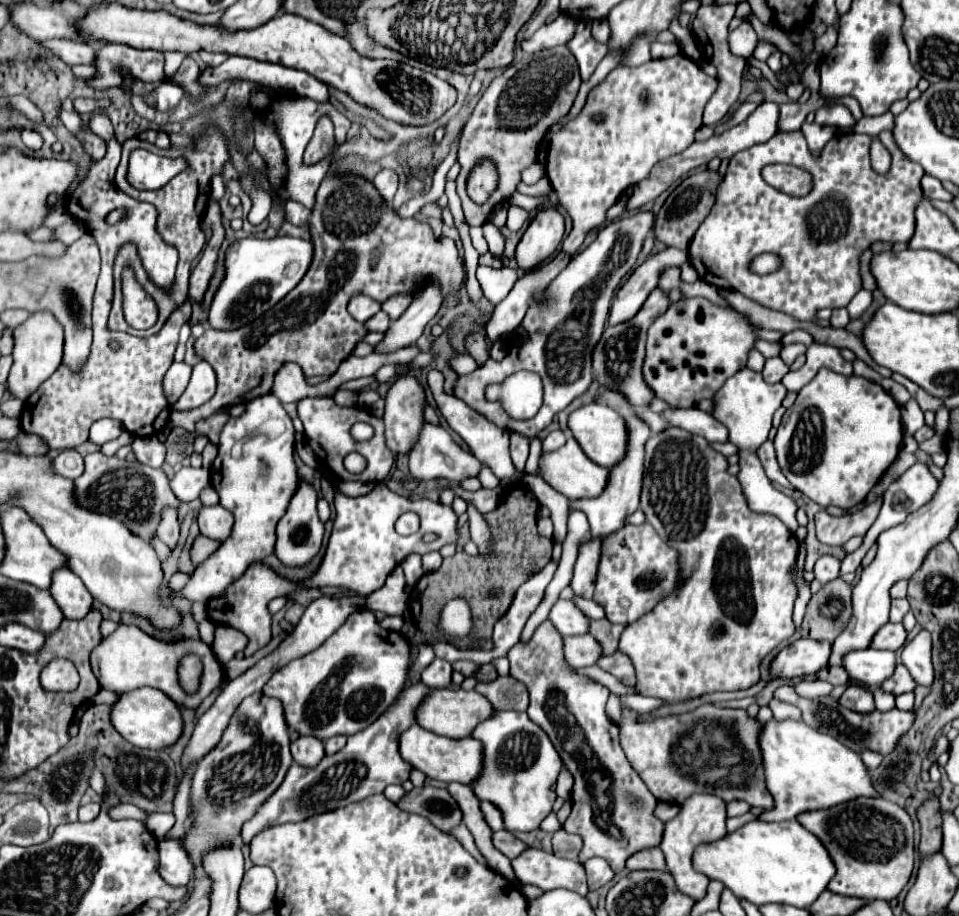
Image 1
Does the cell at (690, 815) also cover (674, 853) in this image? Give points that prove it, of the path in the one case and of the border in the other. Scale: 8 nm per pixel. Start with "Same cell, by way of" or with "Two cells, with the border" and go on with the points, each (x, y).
Same cell, by way of (673, 841), (672, 853)

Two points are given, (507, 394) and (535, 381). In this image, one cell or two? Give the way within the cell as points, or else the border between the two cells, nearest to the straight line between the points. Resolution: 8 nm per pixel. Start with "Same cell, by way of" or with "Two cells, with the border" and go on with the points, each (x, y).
Same cell, by way of (521, 391)

